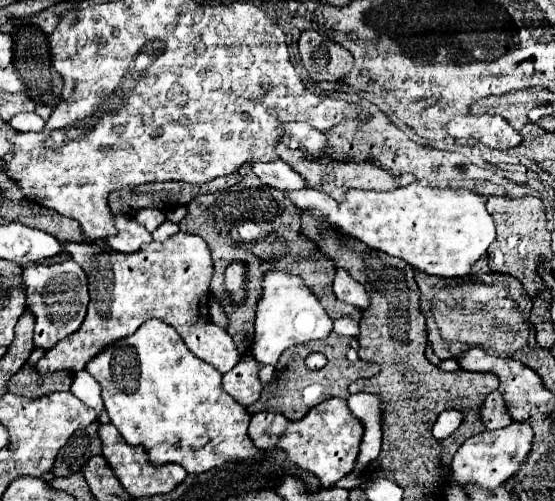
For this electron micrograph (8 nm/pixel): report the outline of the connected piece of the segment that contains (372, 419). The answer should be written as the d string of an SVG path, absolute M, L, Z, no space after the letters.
M370 393L350 395L348 407L352 407L352 413L364 425L364 437L362 439L382 439L380 401L376 401L376 397L372 397Z

